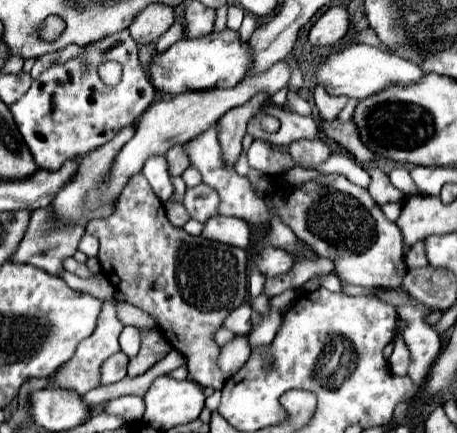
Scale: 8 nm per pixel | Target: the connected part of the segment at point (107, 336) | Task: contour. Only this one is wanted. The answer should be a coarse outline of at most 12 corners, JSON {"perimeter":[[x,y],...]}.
{"perimeter":[[106,301],[94,333],[78,345],[50,387],[82,395],[100,385],[100,367],[120,351],[124,325]]}

